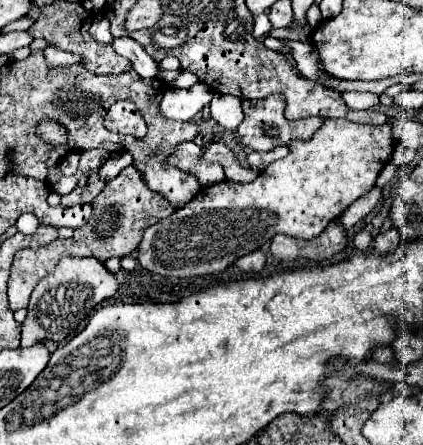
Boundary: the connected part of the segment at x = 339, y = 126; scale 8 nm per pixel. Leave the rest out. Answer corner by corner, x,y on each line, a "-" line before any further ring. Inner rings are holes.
396,117
388,119
388,123
380,125
380,127
370,127
370,125
358,125
358,123
352,123
348,119
324,119
322,123
322,129
318,129
308,141
294,141
294,143
288,143
290,147
290,155
286,155
284,159
278,159
274,163
270,163
270,167
266,167
254,181
250,183
232,183
232,181
222,181
222,183
216,183
212,187
204,187
190,203
186,203
186,207
180,207
176,209
170,217
154,223
154,227
148,227
144,231
144,239
138,247
138,261
140,265
150,271
150,273
158,273
158,275
166,275
166,277
196,277
196,275
214,275
214,273
222,273
228,265
232,265
236,259
240,259
242,255
248,255
256,249
260,249
264,243
268,243
276,233
284,233
284,235
290,235
290,237
298,237
298,239
314,239
318,237
326,225
334,219
338,219
356,199
360,199
362,195
366,195
374,185
376,185
376,177
378,173
384,169
384,165
392,159
392,153
394,153
394,133
392,133
392,121

